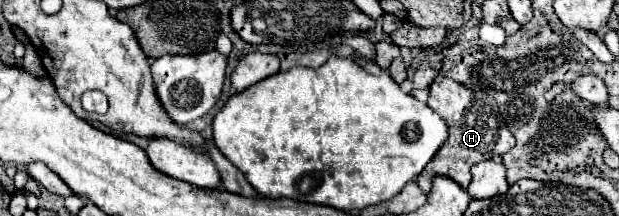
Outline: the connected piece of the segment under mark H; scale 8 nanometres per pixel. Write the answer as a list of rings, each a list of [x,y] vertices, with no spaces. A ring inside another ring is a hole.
[[[443,75],[435,77],[435,81],[431,83],[429,89],[431,89],[431,95],[429,95],[427,105],[435,113],[439,113],[441,119],[447,123],[449,137],[439,147],[435,157],[427,163],[425,171],[421,171],[421,175],[417,177],[417,183],[425,193],[429,193],[431,185],[433,185],[433,177],[447,175],[453,181],[457,181],[463,189],[467,189],[467,185],[471,181],[471,167],[475,163],[479,163],[481,159],[495,159],[495,157],[507,153],[509,149],[513,149],[515,137],[505,127],[505,123],[499,121],[495,101],[487,99],[483,93],[475,93],[469,87],[465,87],[453,79],[447,79]]]

